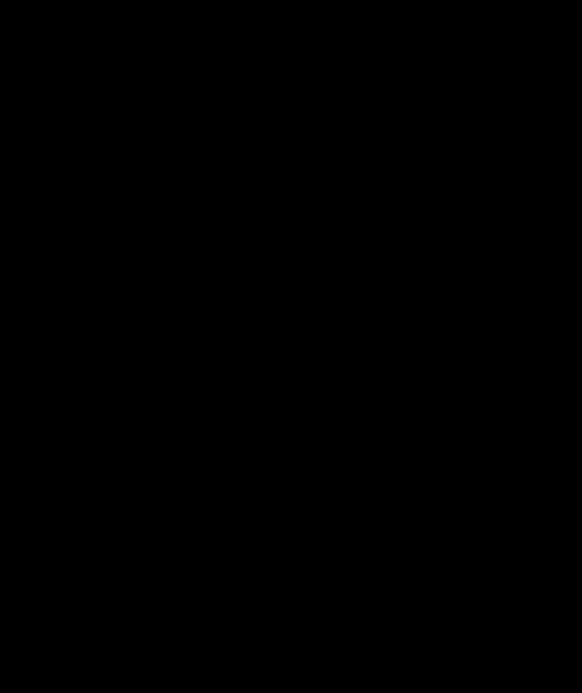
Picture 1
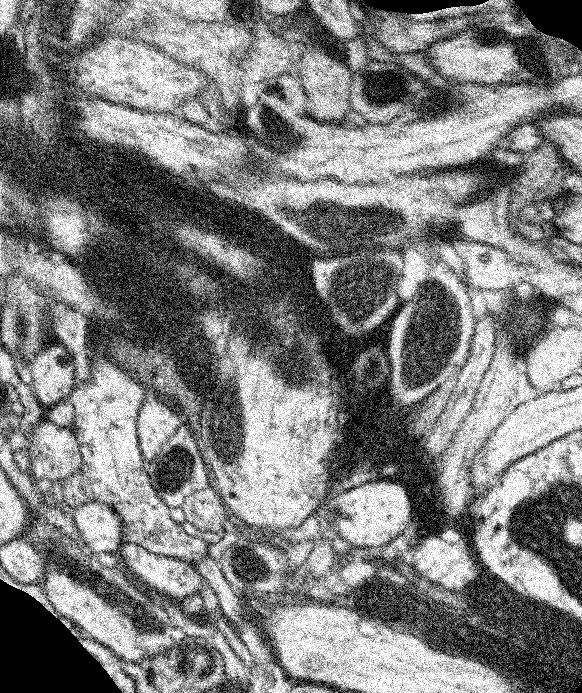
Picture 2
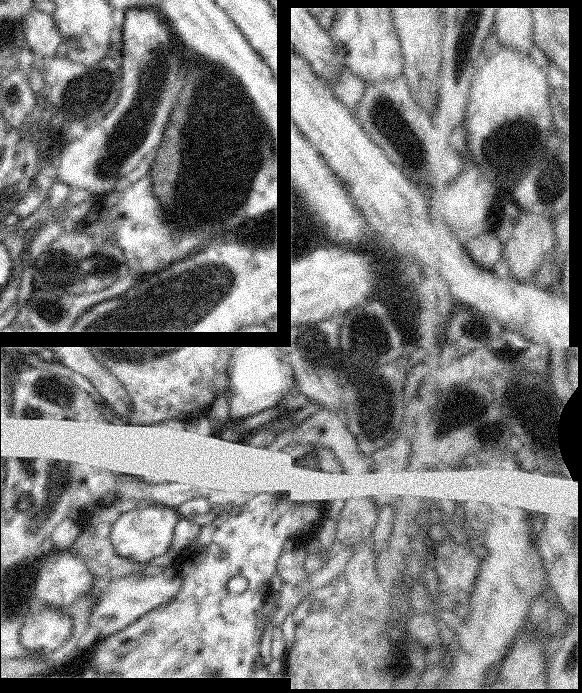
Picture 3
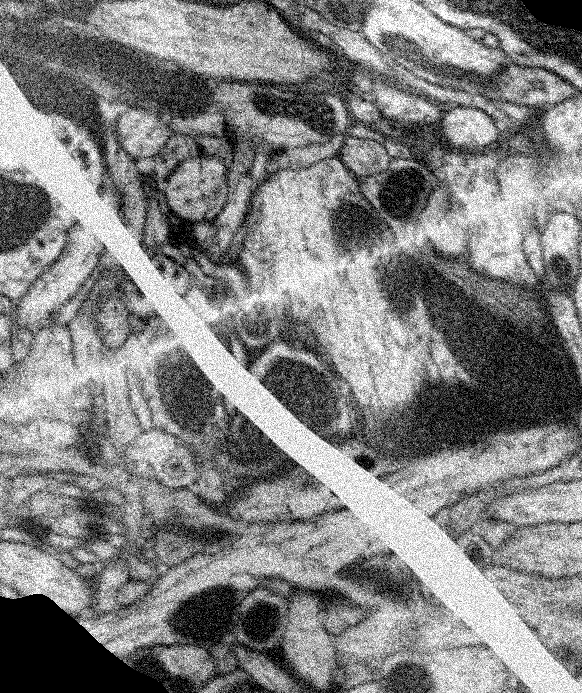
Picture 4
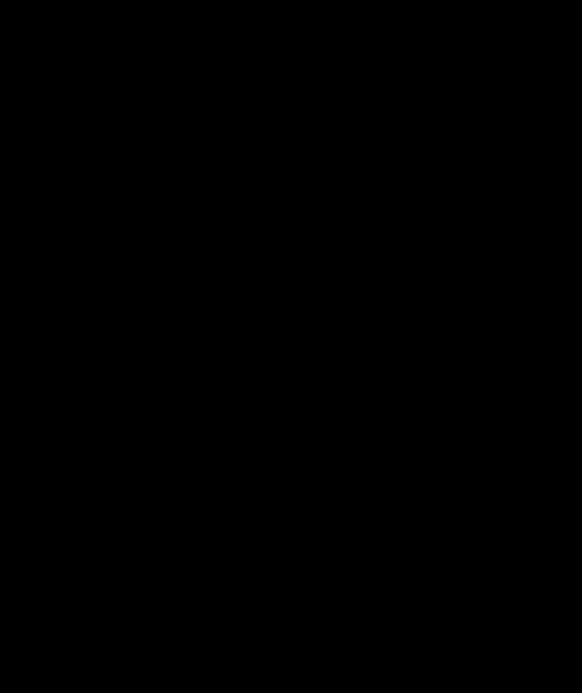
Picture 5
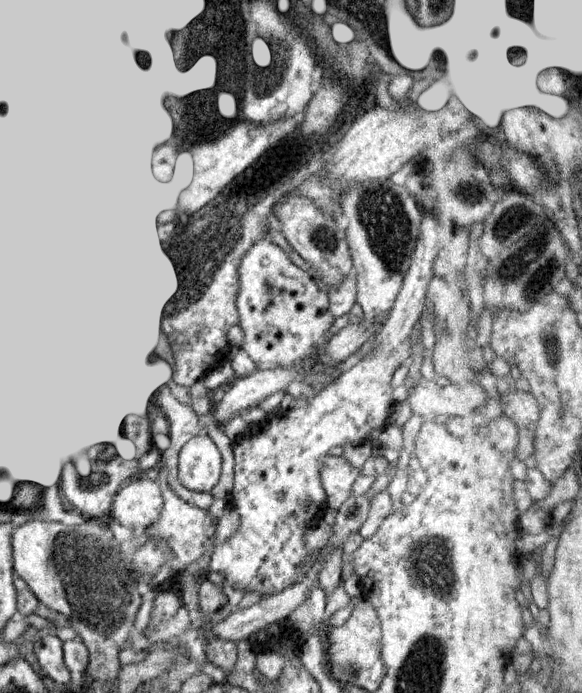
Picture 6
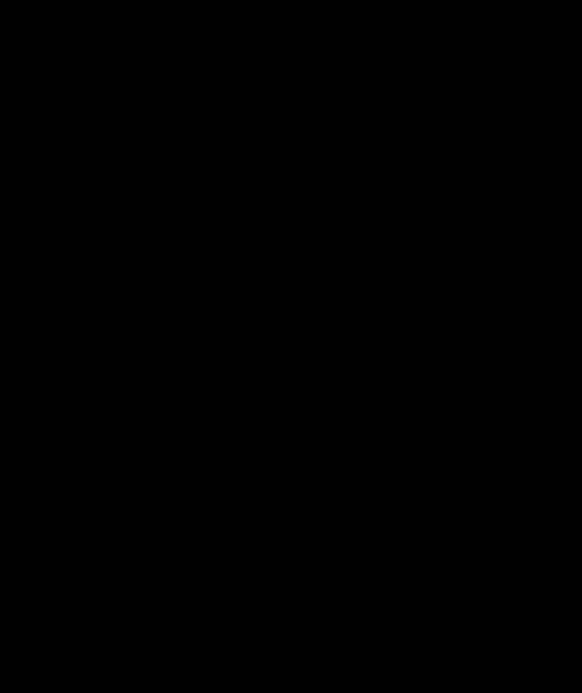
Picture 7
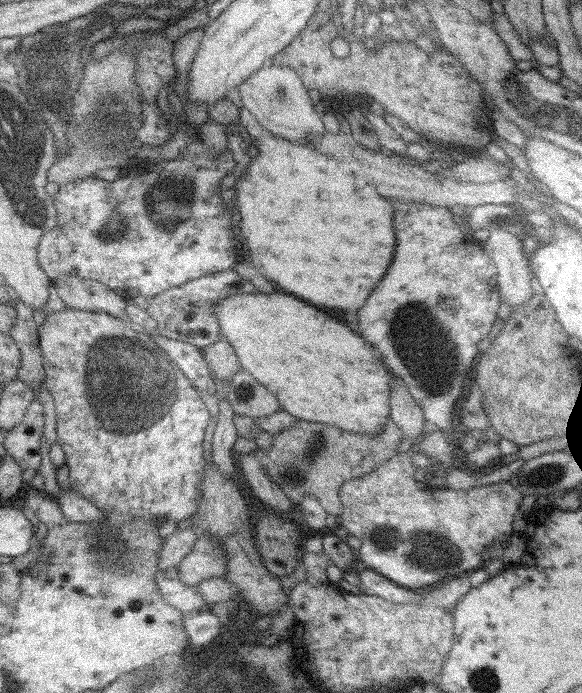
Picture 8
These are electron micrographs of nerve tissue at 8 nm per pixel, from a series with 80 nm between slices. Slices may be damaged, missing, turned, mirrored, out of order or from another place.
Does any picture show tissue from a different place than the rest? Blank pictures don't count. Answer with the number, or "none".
8

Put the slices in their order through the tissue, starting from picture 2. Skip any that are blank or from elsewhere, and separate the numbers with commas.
2, 4, 3, 6

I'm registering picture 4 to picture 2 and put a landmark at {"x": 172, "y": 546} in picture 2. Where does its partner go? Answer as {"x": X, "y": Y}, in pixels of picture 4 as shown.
{"x": 394, "y": 118}

